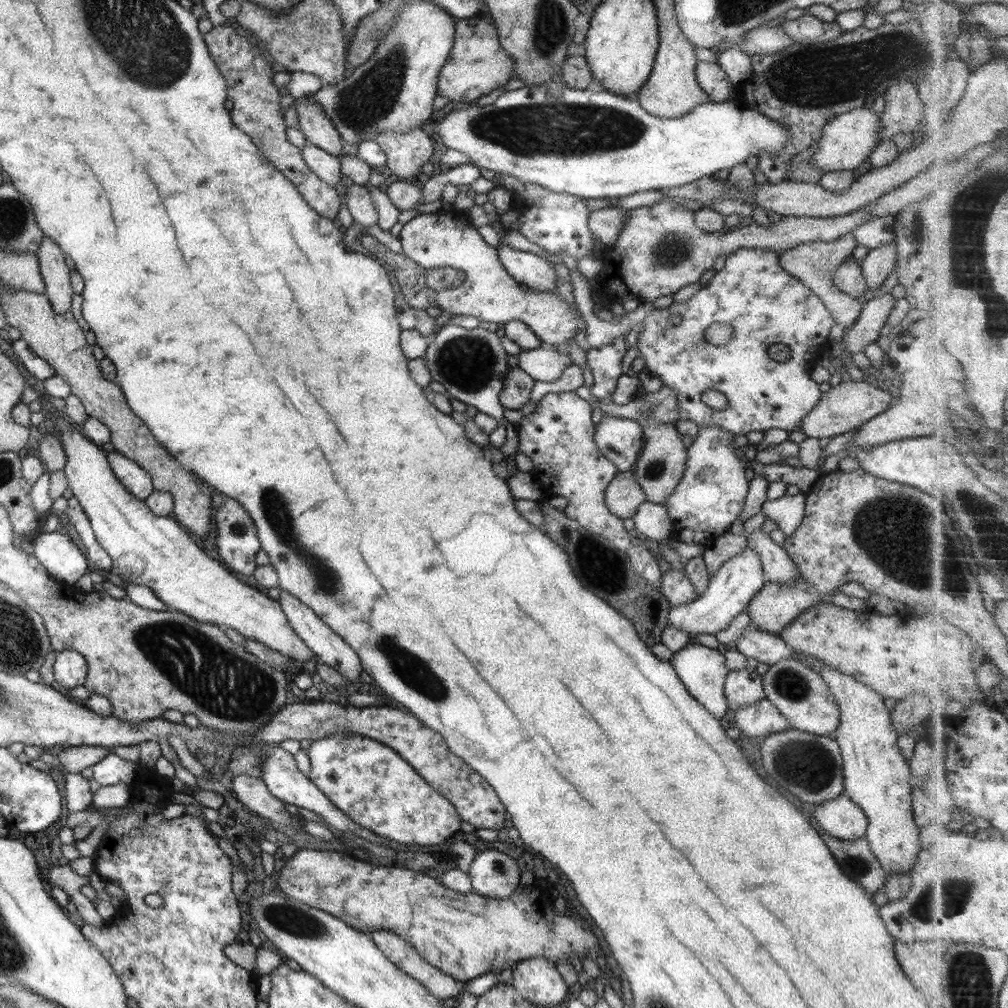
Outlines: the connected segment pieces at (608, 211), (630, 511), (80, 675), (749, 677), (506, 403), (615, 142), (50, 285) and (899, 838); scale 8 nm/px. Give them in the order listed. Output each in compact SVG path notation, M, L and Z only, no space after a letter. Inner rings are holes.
M606 207L592 211L587 223L591 233L608 248L619 235L624 224L626 210L619 207Z
M633 470L618 472L605 492L605 503L612 515L622 520L632 519L646 496L636 483Z
M74 650L55 653L53 674L56 682L67 689L84 684L88 677L88 663L86 659Z
M749 667L729 671L724 683L724 694L727 708L732 710L756 704L765 699L763 677Z
M511 367L511 371L504 379L504 388L499 394L501 406L510 410L519 410L530 401L534 385L535 380L529 374L518 367Z
M556 80L546 82L542 86L523 87L506 91L496 99L495 103L486 106L473 107L470 105L470 107L464 109L454 109L442 120L438 128L438 134L447 149L465 154L469 158L469 162L480 166L480 168L486 168L486 170L492 170L492 172L498 172L498 174L513 176L524 184L537 184L557 193L566 193L583 200L588 200L588 198L606 199L608 197L630 196L630 194L644 192L645 190L662 190L663 188L679 187L702 177L710 177L719 170L728 169L730 171L737 164L746 163L745 161L749 157L760 156L760 152L770 152L770 154L780 152L784 148L786 140L788 140L789 132L771 118L741 106L735 99L721 103L710 100L693 108L686 116L660 118L659 116L648 114L634 97L621 97L606 90L592 92L588 89L570 88L562 80Z
M47 236L39 248L39 269L45 283L43 295L48 298L56 314L66 314L72 308L74 291L71 286L71 270L66 265L66 255Z
M794 650L793 658L798 658L802 664L806 664L814 672L817 672L838 701L841 717L835 732L843 758L845 786L843 794L854 804L857 804L867 816L868 824L864 837L868 841L870 850L882 865L887 878L890 877L890 874L901 874L901 872L910 874L914 863L917 861L918 853L925 845L925 840L913 815L913 795L911 794L913 779L908 761L907 742L893 730L890 722L890 710L886 708L883 696L869 686L858 682L855 678L826 666L821 660L813 656Z

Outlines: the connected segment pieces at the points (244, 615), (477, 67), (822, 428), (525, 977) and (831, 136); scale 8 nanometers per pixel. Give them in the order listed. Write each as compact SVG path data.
M62 417L53 419L54 433L61 442L66 455L65 472L69 495L71 495L88 516L93 532L100 547L110 556L112 567L107 573L118 574L127 584L147 586L168 608L176 610L200 623L210 623L218 627L228 627L242 634L244 638L253 638L282 653L285 657L310 662L317 656L304 644L304 641L292 630L286 619L281 604L261 592L258 587L245 584L236 579L231 570L222 562L210 558L202 548L187 534L176 520L155 516L147 504L135 498L124 489L110 468L106 452L90 439L74 429L74 426Z
M472 16L455 22L455 42L438 78L437 94L450 101L472 102L504 87L513 78L514 60L500 46L496 23L492 18Z
M850 379L845 382L834 382L831 389L823 393L818 404L799 422L796 430L803 432L807 438L832 439L844 432L855 430L858 426L861 427L867 420L884 412L894 400L889 391L874 387L866 381Z
M532 957L516 965L509 985L539 1007L562 1005L569 999L570 987L557 972L556 965L544 957Z
M855 108L850 112L845 112L829 120L822 128L820 138L816 142L816 152L811 156L811 164L819 168L823 174L836 171L854 171L860 164L868 160L873 150L880 145L877 134L879 133L879 114L872 108Z

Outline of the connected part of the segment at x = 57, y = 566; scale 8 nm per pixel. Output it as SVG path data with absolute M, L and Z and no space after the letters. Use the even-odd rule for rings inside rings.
M58 531L42 532L33 541L33 546L33 556L52 578L74 586L87 573L88 560L68 535Z

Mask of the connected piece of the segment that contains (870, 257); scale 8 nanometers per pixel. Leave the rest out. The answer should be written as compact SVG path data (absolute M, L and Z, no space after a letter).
M895 238L878 248L870 249L865 258L858 261L866 279L866 291L878 290L895 269L898 249Z

